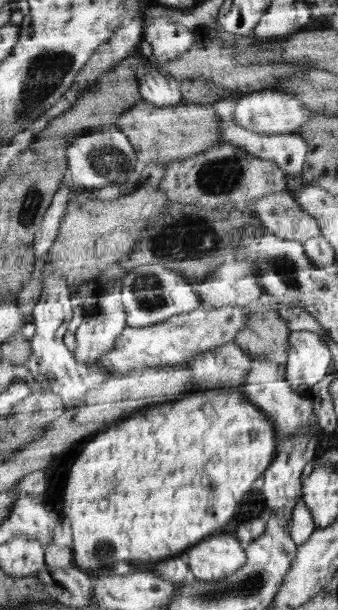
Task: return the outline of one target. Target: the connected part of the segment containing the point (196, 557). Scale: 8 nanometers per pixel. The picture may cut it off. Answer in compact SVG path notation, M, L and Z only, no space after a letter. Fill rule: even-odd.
M218 535L201 541L186 551L191 576L204 581L221 581L246 565L249 556L242 543L230 535Z

